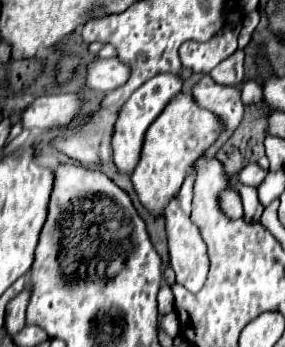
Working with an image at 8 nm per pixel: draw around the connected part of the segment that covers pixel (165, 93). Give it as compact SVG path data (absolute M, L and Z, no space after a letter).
M156 75L150 81L146 81L138 91L132 93L132 97L124 103L124 107L120 109L120 117L116 121L116 131L112 137L112 149L114 149L114 163L118 167L120 173L132 173L134 167L140 161L140 151L142 151L142 143L144 143L144 135L148 131L148 127L154 123L154 119L164 111L164 107L174 99L174 95L178 95L182 89L182 79L176 75Z

